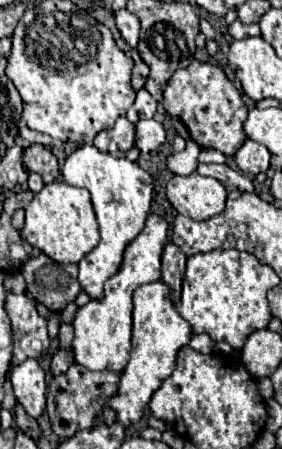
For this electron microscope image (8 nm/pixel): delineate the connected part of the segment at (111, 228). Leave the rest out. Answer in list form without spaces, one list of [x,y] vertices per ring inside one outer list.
[[[94,145],[78,147],[72,155],[68,155],[62,167],[62,177],[68,185],[84,187],[92,195],[94,213],[100,225],[100,243],[80,261],[78,281],[92,299],[100,299],[104,281],[118,271],[126,245],[144,229],[152,201],[152,177],[136,163],[128,159],[114,159],[108,153],[98,151]]]

